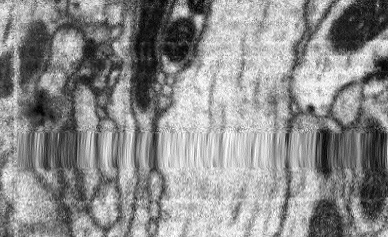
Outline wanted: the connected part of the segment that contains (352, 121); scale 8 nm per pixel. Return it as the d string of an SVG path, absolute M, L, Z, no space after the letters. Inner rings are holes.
M352 83L339 94L334 105L335 118L345 124L346 128L357 124L363 113L363 101L365 101L363 83Z

